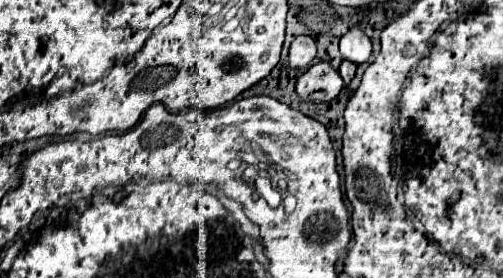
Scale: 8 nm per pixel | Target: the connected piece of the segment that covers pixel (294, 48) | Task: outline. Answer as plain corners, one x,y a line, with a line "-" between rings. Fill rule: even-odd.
297,36
289,48
291,68
307,68
317,56
317,46
311,36

